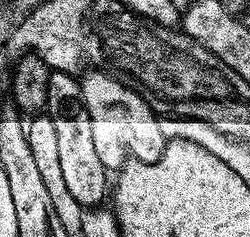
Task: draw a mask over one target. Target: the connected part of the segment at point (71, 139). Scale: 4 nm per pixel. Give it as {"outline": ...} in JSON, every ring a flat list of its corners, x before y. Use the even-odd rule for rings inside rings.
{"outline":[[52,72,45,113,53,123,53,131,57,131,57,159,61,159,61,176,65,179,65,187,69,187,69,195,73,195,73,199,77,199,77,203,87,206,102,206,104,204,103,196,106,193,108,196,109,193,109,171,103,166,101,158,97,156,97,151,93,147,93,127,89,124,89,111,85,111,83,86,72,74]]}

